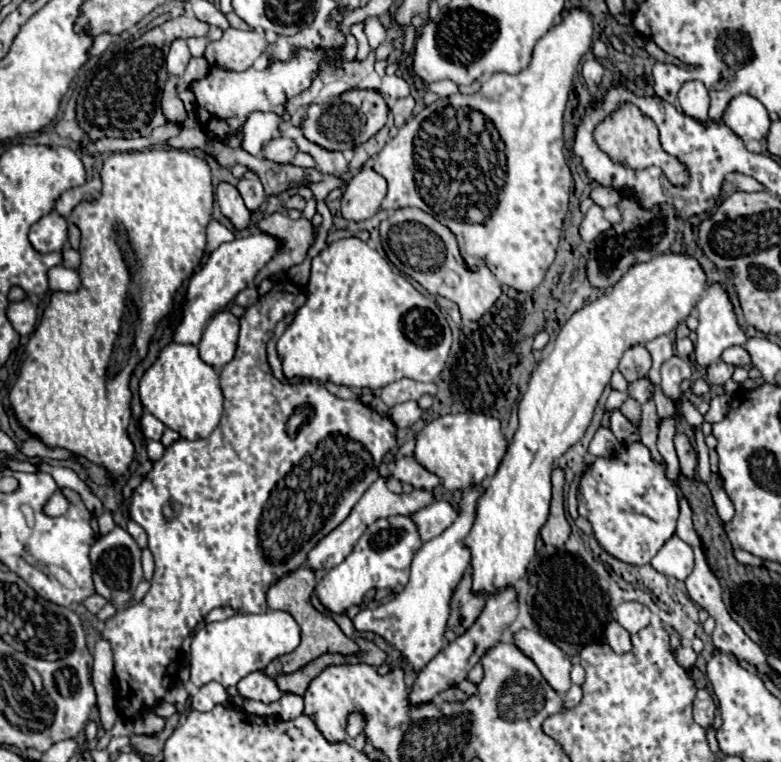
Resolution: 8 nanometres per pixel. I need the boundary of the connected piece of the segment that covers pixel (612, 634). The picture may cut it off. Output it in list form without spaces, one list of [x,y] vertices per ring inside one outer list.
[[[614,619],[608,623],[606,627],[606,643],[616,651],[616,653],[626,653],[632,649],[632,643],[630,643],[630,633]]]

